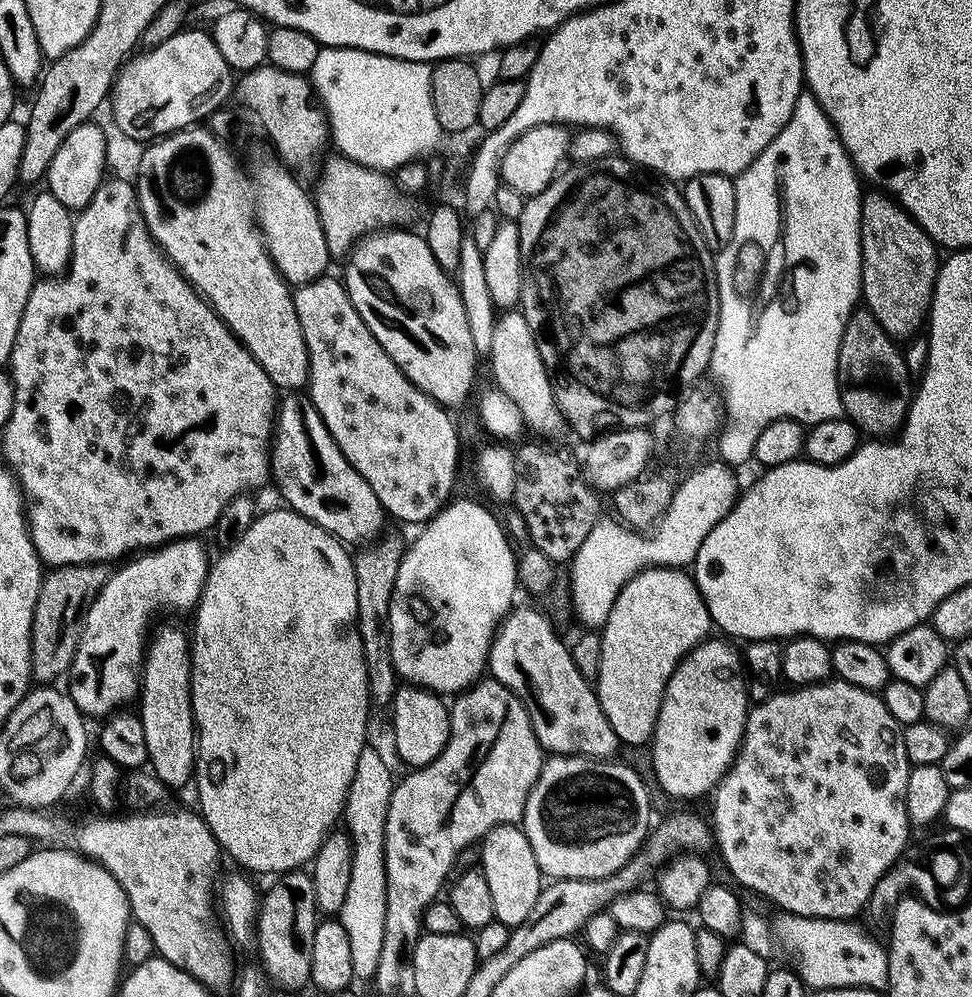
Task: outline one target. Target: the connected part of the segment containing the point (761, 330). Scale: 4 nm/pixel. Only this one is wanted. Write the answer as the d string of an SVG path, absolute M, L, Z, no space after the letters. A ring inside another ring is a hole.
M807 90L800 92L791 119L775 136L774 141L770 142L750 167L735 179L734 234L727 246L719 249L715 257L720 316L710 365L710 376L716 379L715 387L722 401L723 415L726 417L718 433L718 441L720 440L718 456L729 466L744 464L747 460L753 459L758 434L762 434L762 430L770 426L770 422L788 416L802 425L811 426L818 422L838 420L844 416L844 403L840 397L838 382L838 354L846 322L862 300L859 291L848 292L848 276L851 275L852 280L856 282L862 278L861 206L864 192L860 184L862 185L859 173L853 166L844 143L838 138L829 116L818 106L812 92Z

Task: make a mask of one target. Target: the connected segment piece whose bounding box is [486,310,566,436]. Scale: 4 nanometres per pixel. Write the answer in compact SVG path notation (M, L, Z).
M504 310L497 315L494 343L486 356L487 359L492 359L495 387L506 393L514 402L514 406L518 406L520 419L527 427L529 424L540 436L552 436L560 427L565 427L566 421L552 393L552 382L542 362L542 354L538 354L534 330L530 330L530 322L526 322L523 312Z

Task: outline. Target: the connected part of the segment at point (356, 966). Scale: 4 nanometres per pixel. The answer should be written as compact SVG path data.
M391 763L386 766L354 766L354 778L350 782L348 797L344 803L343 827L352 841L350 862L350 886L346 889L346 902L338 917L350 938L350 955L353 974L357 981L371 981L378 970L382 955L382 934L386 934L386 862L384 839L386 838L386 814L390 810L390 798L394 787Z

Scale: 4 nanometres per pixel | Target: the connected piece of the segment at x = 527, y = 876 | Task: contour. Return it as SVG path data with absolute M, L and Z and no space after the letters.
M493 824L484 836L484 849L480 852L479 867L486 874L490 894L494 897L496 919L514 929L526 922L526 914L534 910L542 887L540 863L534 858L534 850L526 838L523 827L516 824Z

